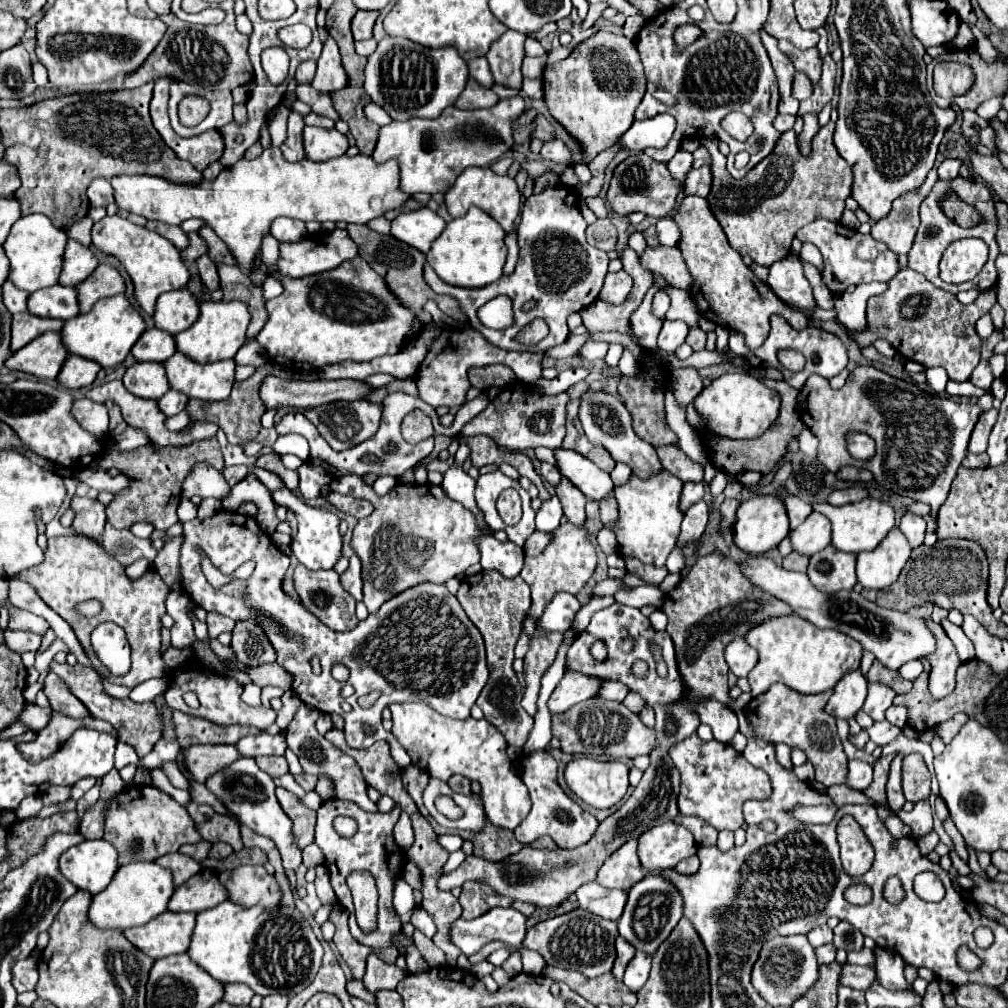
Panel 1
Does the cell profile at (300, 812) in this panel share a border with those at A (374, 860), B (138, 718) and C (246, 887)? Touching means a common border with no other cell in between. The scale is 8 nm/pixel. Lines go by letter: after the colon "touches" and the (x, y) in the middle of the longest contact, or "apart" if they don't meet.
A: touches (315, 827)
B: apart
C: apart

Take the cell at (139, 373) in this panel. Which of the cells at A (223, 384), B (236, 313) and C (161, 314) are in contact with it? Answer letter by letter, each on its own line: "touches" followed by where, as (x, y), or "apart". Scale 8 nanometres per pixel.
A: touches (166, 375)
B: apart
C: apart

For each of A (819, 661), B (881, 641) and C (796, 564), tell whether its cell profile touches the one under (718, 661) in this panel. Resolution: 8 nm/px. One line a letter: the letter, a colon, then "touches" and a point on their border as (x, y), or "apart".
A: touches (766, 620)
B: touches (766, 590)
C: apart

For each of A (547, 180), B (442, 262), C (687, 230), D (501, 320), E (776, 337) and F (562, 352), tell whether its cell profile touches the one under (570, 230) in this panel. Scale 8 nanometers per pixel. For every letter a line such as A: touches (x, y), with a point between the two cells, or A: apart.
A: touches (545, 189)
B: touches (438, 276)
C: apart
D: touches (488, 301)
E: apart
F: touches (556, 345)

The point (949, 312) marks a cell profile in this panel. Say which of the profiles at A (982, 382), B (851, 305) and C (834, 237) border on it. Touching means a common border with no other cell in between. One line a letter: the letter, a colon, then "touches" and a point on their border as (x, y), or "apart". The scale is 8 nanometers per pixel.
A: touches (973, 370)
B: touches (865, 312)
C: touches (894, 275)

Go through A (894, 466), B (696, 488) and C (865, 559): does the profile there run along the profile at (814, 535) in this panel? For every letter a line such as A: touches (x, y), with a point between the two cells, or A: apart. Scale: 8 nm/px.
A: apart
B: apart
C: apart

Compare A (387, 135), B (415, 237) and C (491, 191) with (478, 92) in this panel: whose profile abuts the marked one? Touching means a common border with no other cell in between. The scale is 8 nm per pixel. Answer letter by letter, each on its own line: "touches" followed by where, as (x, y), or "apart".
A: touches (474, 108)
B: apart
C: apart

